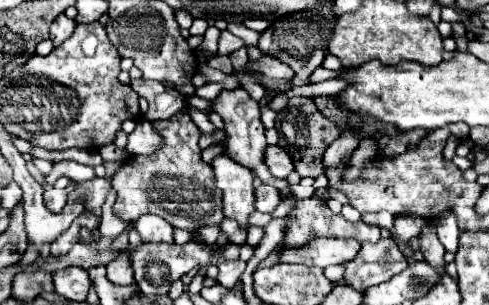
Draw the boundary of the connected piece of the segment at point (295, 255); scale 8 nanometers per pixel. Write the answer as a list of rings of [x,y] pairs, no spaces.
[[[312,238],[308,244],[300,248],[284,248],[280,250],[280,262],[286,264],[306,264],[326,268],[330,264],[342,264],[352,260],[360,248],[356,240],[342,238]]]

